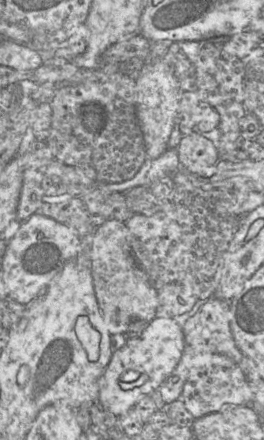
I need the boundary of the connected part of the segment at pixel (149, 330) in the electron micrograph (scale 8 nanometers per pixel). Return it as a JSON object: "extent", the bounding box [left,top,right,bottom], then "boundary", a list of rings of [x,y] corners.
{"extent":[99,314,184,417],"boundary":[[[157,314],[139,338],[115,348],[100,378],[99,401],[117,417],[133,409],[144,396],[150,396],[173,372],[184,350],[182,327],[168,314]]]}

